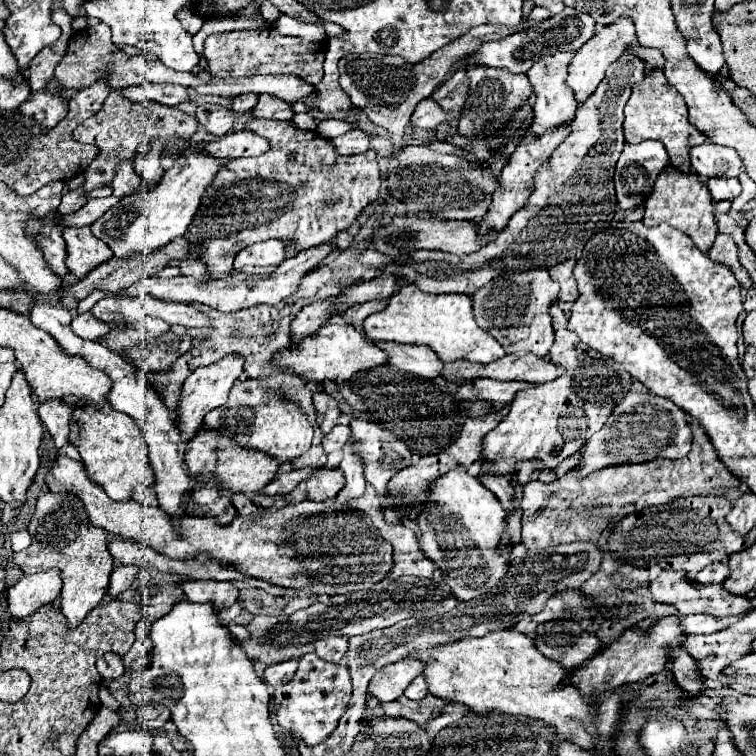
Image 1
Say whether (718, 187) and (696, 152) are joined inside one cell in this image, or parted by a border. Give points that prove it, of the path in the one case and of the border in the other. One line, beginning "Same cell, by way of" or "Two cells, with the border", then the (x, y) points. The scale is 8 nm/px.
Two cells, with the border (705, 180), (709, 178), (718, 177), (737, 177)

